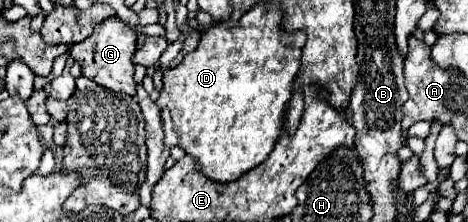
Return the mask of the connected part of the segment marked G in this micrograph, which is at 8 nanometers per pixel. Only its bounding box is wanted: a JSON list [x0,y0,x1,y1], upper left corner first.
[70,16,136,94]

